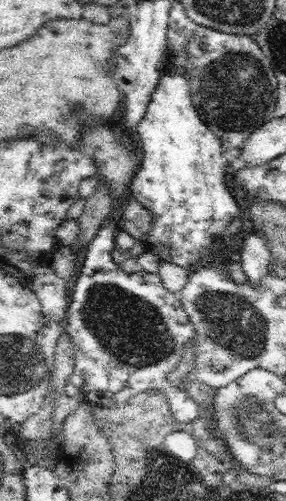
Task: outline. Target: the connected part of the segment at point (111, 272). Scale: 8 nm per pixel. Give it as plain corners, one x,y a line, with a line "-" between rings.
108,215
102,221
94,239
88,244
64,324
75,351
75,367
70,381
85,401
104,410
120,408
138,394
150,390
168,389
176,393
178,386
168,380
168,373
176,369
184,353
184,343
192,340
195,333
180,295
166,289
158,273
126,274
121,265
114,262
111,253
116,246
116,237
110,224
111,218

